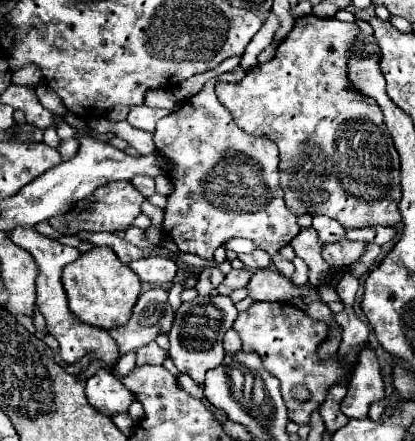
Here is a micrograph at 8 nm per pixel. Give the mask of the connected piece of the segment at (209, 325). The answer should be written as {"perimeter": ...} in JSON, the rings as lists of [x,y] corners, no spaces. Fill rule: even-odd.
{"perimeter":[[[207,295],[197,297],[191,303],[183,303],[177,309],[173,327],[169,331],[169,357],[177,365],[181,373],[187,373],[197,383],[205,381],[205,373],[223,363],[223,335],[231,329],[237,317],[237,309],[233,301],[225,295]]]}

